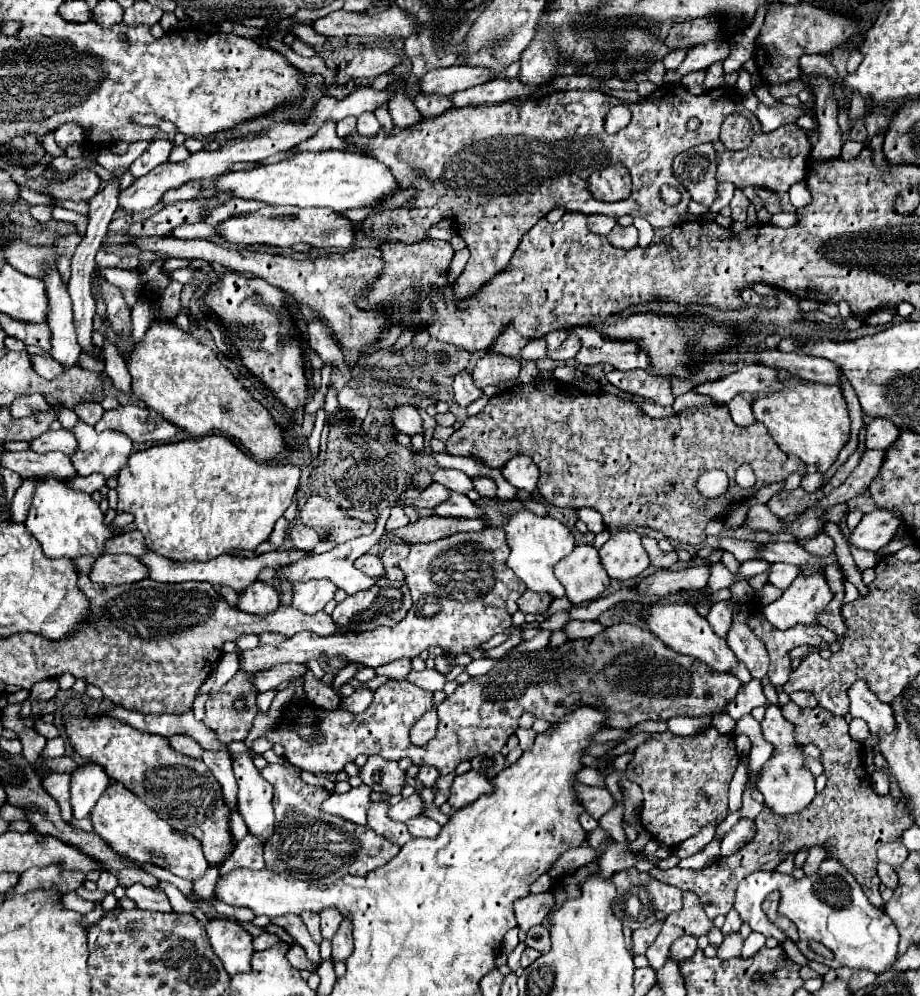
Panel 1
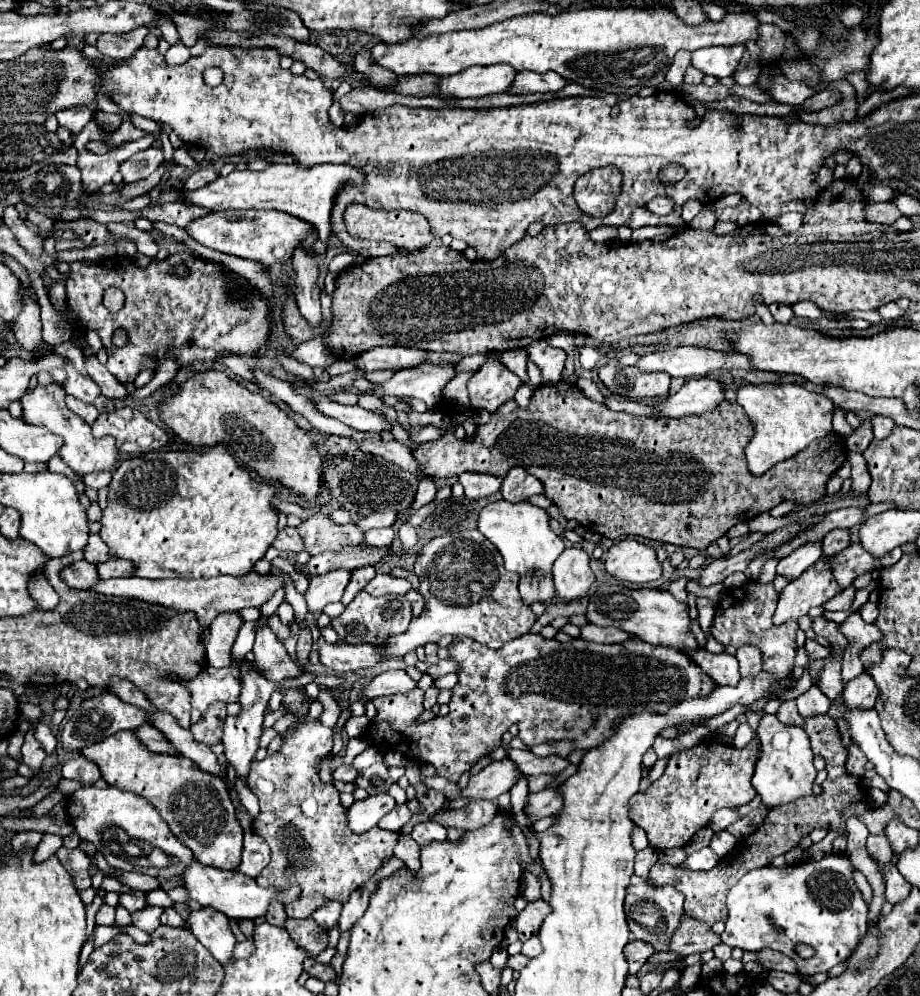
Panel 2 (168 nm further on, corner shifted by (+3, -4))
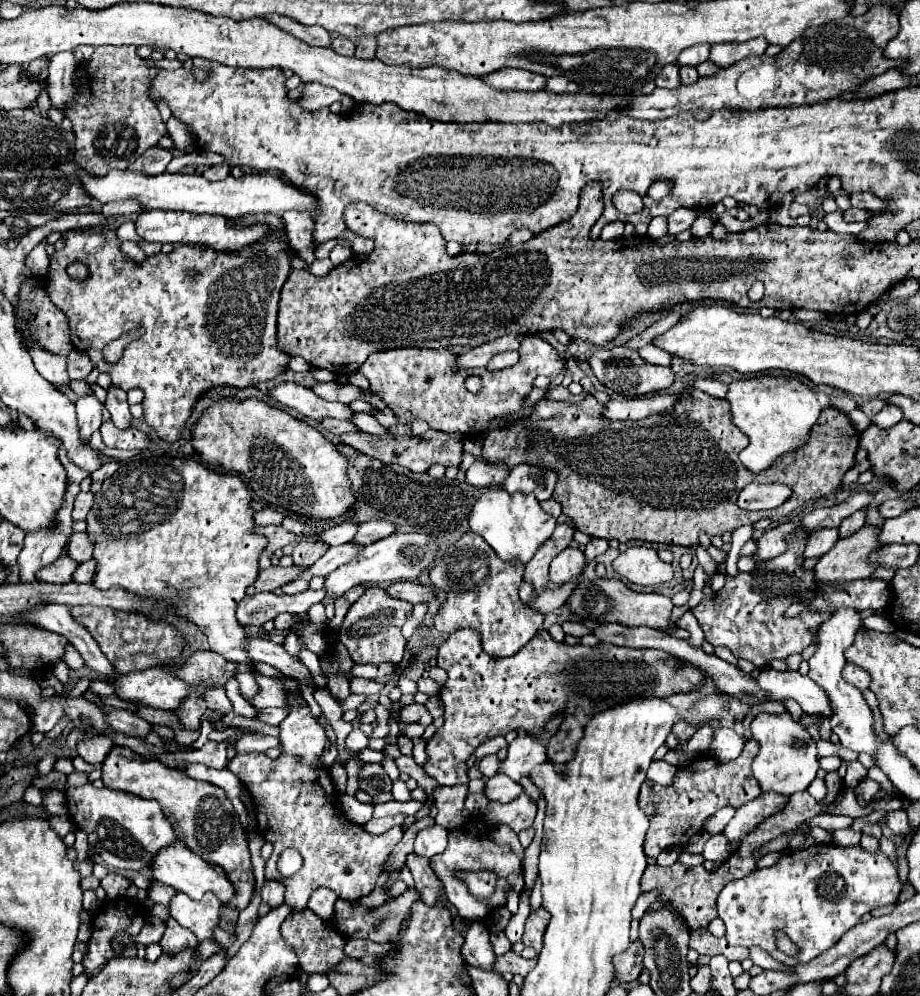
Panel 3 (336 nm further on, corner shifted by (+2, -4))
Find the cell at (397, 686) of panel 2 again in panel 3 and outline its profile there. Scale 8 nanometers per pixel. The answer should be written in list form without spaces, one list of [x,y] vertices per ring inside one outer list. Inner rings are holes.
[[[247,638],[247,654],[253,662],[265,662],[275,666],[277,670],[281,670],[285,676],[291,676],[295,680],[305,680],[309,684],[313,684],[313,678],[309,674],[309,670],[305,668],[303,662],[299,662],[297,658],[289,656],[283,646],[269,642],[269,640],[261,640],[261,638]]]

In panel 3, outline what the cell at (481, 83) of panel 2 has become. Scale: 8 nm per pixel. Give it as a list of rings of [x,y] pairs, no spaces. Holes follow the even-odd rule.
[[[515,68],[487,74],[487,78],[483,80],[491,82],[491,86],[499,86],[501,90],[543,90],[547,84],[547,76],[531,74],[531,72],[515,70]]]

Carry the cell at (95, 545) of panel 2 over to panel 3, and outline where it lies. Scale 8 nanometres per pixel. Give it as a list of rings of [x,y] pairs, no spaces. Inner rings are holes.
[[[73,532],[67,544],[67,554],[73,558],[77,564],[87,562],[91,558],[91,542],[85,532]]]

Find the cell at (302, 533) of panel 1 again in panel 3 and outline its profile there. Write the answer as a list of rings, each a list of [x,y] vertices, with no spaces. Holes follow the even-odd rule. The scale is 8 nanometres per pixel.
[[[255,526],[253,532],[255,534],[263,534],[269,540],[265,550],[271,552],[271,554],[281,550],[281,548],[285,548],[287,544],[291,544],[295,540],[295,536],[291,532],[287,532],[283,526]]]

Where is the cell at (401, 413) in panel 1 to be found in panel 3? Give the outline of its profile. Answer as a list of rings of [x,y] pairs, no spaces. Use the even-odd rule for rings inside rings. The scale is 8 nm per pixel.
[[[281,382],[277,384],[271,392],[271,398],[275,398],[279,404],[297,410],[299,414],[313,418],[317,422],[321,422],[323,418],[331,416],[337,420],[349,420],[353,416],[353,412],[349,410],[347,404],[341,402],[327,402],[323,398],[319,398],[313,390],[299,386],[295,382]]]

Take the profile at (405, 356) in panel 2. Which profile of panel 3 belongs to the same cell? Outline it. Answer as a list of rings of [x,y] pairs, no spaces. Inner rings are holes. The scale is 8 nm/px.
[[[527,336],[519,348],[519,362],[503,370],[487,368],[461,368],[453,370],[455,360],[447,358],[447,350],[423,350],[423,348],[395,348],[387,352],[371,354],[359,368],[371,384],[371,390],[391,408],[399,424],[411,424],[415,418],[425,420],[433,430],[447,434],[459,432],[469,438],[483,434],[491,420],[521,410],[523,400],[533,390],[535,376],[549,376],[551,380],[561,374],[563,362],[557,352],[547,346],[539,336]],[[479,376],[483,380],[483,392],[471,394],[465,390],[465,378]]]

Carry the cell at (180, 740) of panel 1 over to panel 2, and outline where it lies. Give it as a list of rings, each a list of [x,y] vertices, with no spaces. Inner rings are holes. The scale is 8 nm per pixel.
[[[142,726],[142,730],[136,732],[140,742],[144,742],[152,752],[162,752],[162,754],[178,754],[178,750],[166,740],[166,736],[154,728],[154,726]]]

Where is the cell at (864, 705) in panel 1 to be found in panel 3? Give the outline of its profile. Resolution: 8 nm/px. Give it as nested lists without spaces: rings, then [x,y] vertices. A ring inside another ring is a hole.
[[[851,662],[845,664],[845,668],[843,668],[843,678],[845,678],[849,684],[857,686],[859,690],[869,688],[869,682],[871,682],[871,676],[869,676],[863,668],[859,668],[857,664],[851,664]]]

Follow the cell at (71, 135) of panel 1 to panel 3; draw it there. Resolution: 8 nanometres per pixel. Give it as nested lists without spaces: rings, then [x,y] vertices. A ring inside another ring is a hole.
[[[61,52],[49,58],[47,92],[57,110],[61,110],[63,102],[69,102],[71,98],[75,98],[75,84],[71,82],[71,76],[75,76],[77,68],[79,68],[79,62],[73,56],[73,52]]]

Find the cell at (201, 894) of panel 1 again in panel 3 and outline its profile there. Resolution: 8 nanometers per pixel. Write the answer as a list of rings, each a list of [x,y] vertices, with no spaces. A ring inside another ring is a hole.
[[[153,882],[147,890],[147,898],[155,904],[169,904],[171,898],[173,898],[175,890],[171,890],[171,886],[165,886],[165,884],[159,884],[159,882]]]

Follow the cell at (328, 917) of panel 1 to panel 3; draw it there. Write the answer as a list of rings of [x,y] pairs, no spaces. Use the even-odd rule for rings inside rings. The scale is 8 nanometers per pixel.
[[[317,888],[313,894],[311,894],[311,898],[309,898],[309,908],[319,916],[319,918],[323,918],[323,920],[329,920],[331,918],[331,914],[333,914],[333,910],[335,910],[335,900],[337,900],[339,896],[335,894],[335,892],[331,892],[329,888]]]

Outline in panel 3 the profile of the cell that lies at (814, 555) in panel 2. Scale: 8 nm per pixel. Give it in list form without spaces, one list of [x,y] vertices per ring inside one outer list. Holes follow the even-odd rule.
[[[825,528],[825,530],[811,532],[811,536],[807,540],[805,558],[827,554],[827,550],[831,550],[837,540],[839,540],[839,530],[837,528]]]

